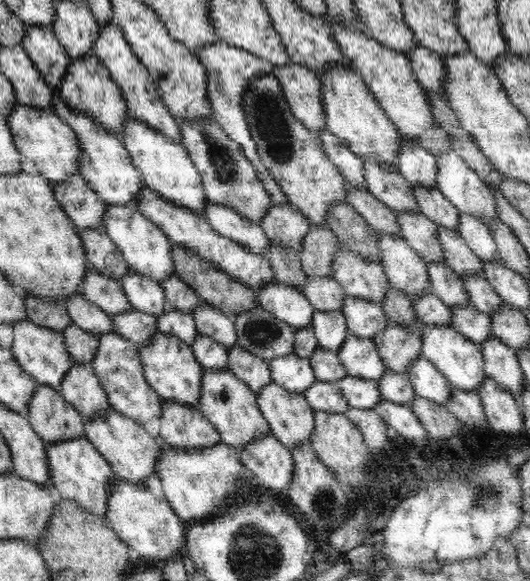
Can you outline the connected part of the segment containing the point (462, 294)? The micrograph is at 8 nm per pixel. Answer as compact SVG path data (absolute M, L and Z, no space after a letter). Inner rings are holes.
M426 262L430 277L431 292L439 296L449 307L470 304L470 295L464 281L454 269L445 262Z

